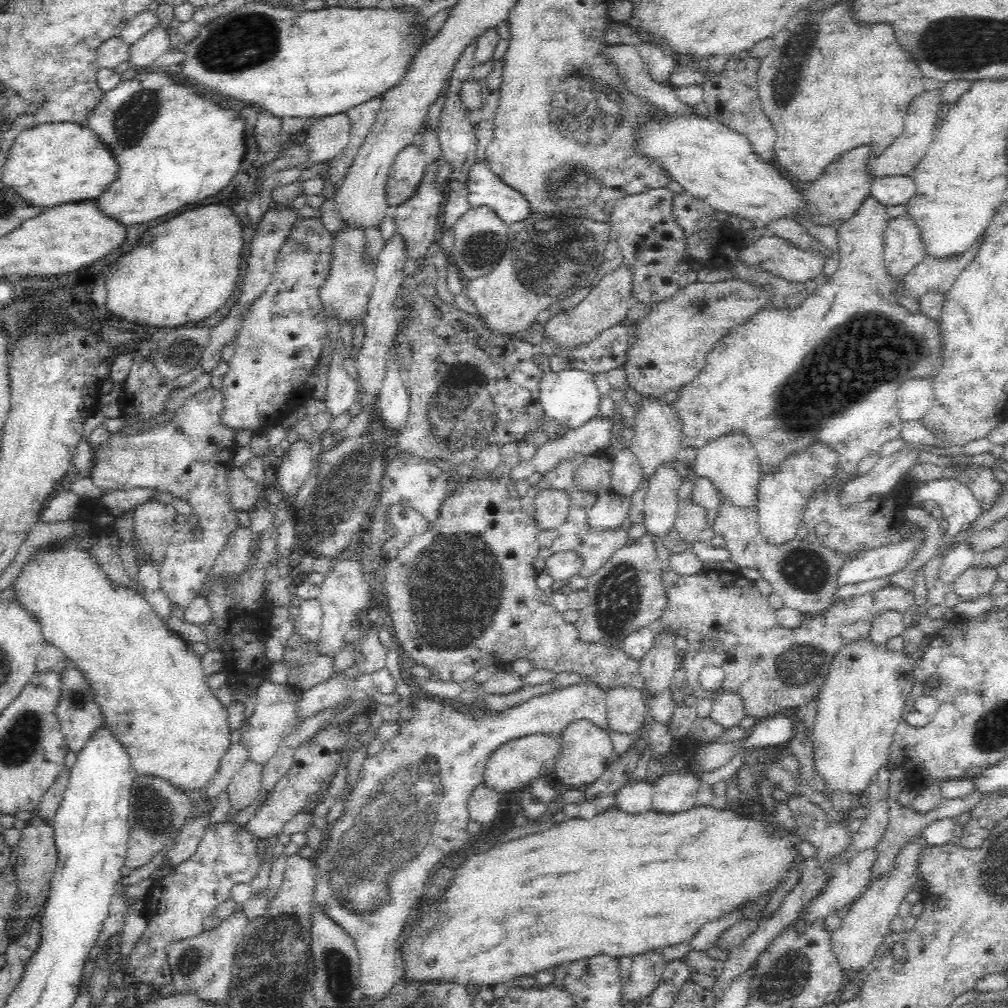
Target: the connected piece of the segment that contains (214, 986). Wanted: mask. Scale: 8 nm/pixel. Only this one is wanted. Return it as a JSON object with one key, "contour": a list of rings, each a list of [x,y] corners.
{"contour":[[[240,910],[222,919],[212,930],[201,930],[196,936],[172,943],[168,947],[168,962],[176,990],[186,991],[192,988],[204,1000],[228,1004],[235,948],[248,923],[246,914]]]}

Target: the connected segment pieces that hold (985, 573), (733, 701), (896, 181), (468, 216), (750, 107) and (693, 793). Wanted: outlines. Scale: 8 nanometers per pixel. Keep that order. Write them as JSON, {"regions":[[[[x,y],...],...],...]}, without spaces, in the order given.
{"regions":[[[[974,560],[971,566],[952,585],[962,602],[972,602],[988,596],[992,586],[998,582],[997,568],[986,565],[984,560]]],[[[724,691],[714,699],[709,716],[727,729],[739,725],[746,714],[742,695],[738,691]]],[[[889,176],[872,181],[870,196],[882,206],[900,206],[916,194],[915,190],[915,181],[910,176]]],[[[490,207],[467,210],[453,226],[453,260],[462,279],[472,280],[487,275],[500,262],[508,244],[508,224],[498,218]]],[[[752,50],[736,52],[726,56],[724,70],[717,74],[713,72],[710,80],[701,85],[703,100],[707,104],[707,117],[718,120],[734,132],[740,133],[748,139],[750,149],[754,154],[761,155],[772,151],[776,131],[770,119],[765,115],[757,86],[757,74],[761,63],[760,58],[752,56]]],[[[690,771],[666,773],[652,784],[650,810],[678,814],[696,807],[699,779]]]]}

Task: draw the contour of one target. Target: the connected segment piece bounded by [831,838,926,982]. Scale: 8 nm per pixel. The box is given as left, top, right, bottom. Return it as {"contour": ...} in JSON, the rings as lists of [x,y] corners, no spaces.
{"contour":[[[918,838],[914,843],[910,843],[897,860],[899,862],[897,872],[899,873],[882,875],[872,880],[867,891],[851,904],[851,909],[844,918],[841,918],[840,927],[831,932],[832,950],[847,982],[860,978],[864,972],[863,969],[873,963],[875,952],[882,941],[889,936],[890,922],[897,915],[900,902],[907,898],[910,882],[918,880],[914,870],[914,860],[916,860],[916,854],[924,846],[926,844],[923,844]]]}

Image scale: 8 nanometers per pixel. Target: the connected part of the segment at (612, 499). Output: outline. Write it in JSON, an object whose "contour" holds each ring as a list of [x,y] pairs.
{"contour":[[[615,492],[600,494],[592,509],[585,515],[586,525],[592,532],[612,531],[628,523],[631,497]]]}

